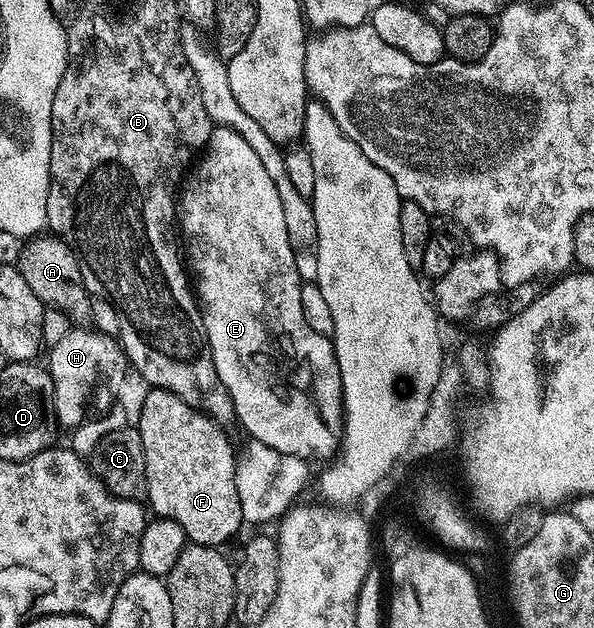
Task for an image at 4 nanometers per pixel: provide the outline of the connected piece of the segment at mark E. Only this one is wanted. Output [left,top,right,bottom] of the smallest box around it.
[178,128,344,459]

